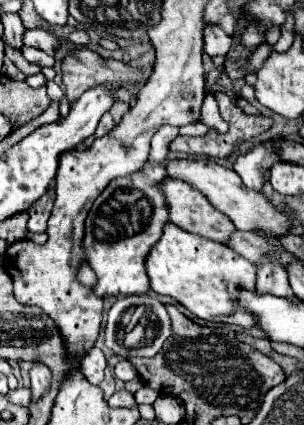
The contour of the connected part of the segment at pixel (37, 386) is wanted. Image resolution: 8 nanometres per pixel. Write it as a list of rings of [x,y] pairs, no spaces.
[[[35,362],[35,368],[31,368],[31,404],[33,400],[41,400],[51,390],[51,380],[53,372],[45,364]]]

